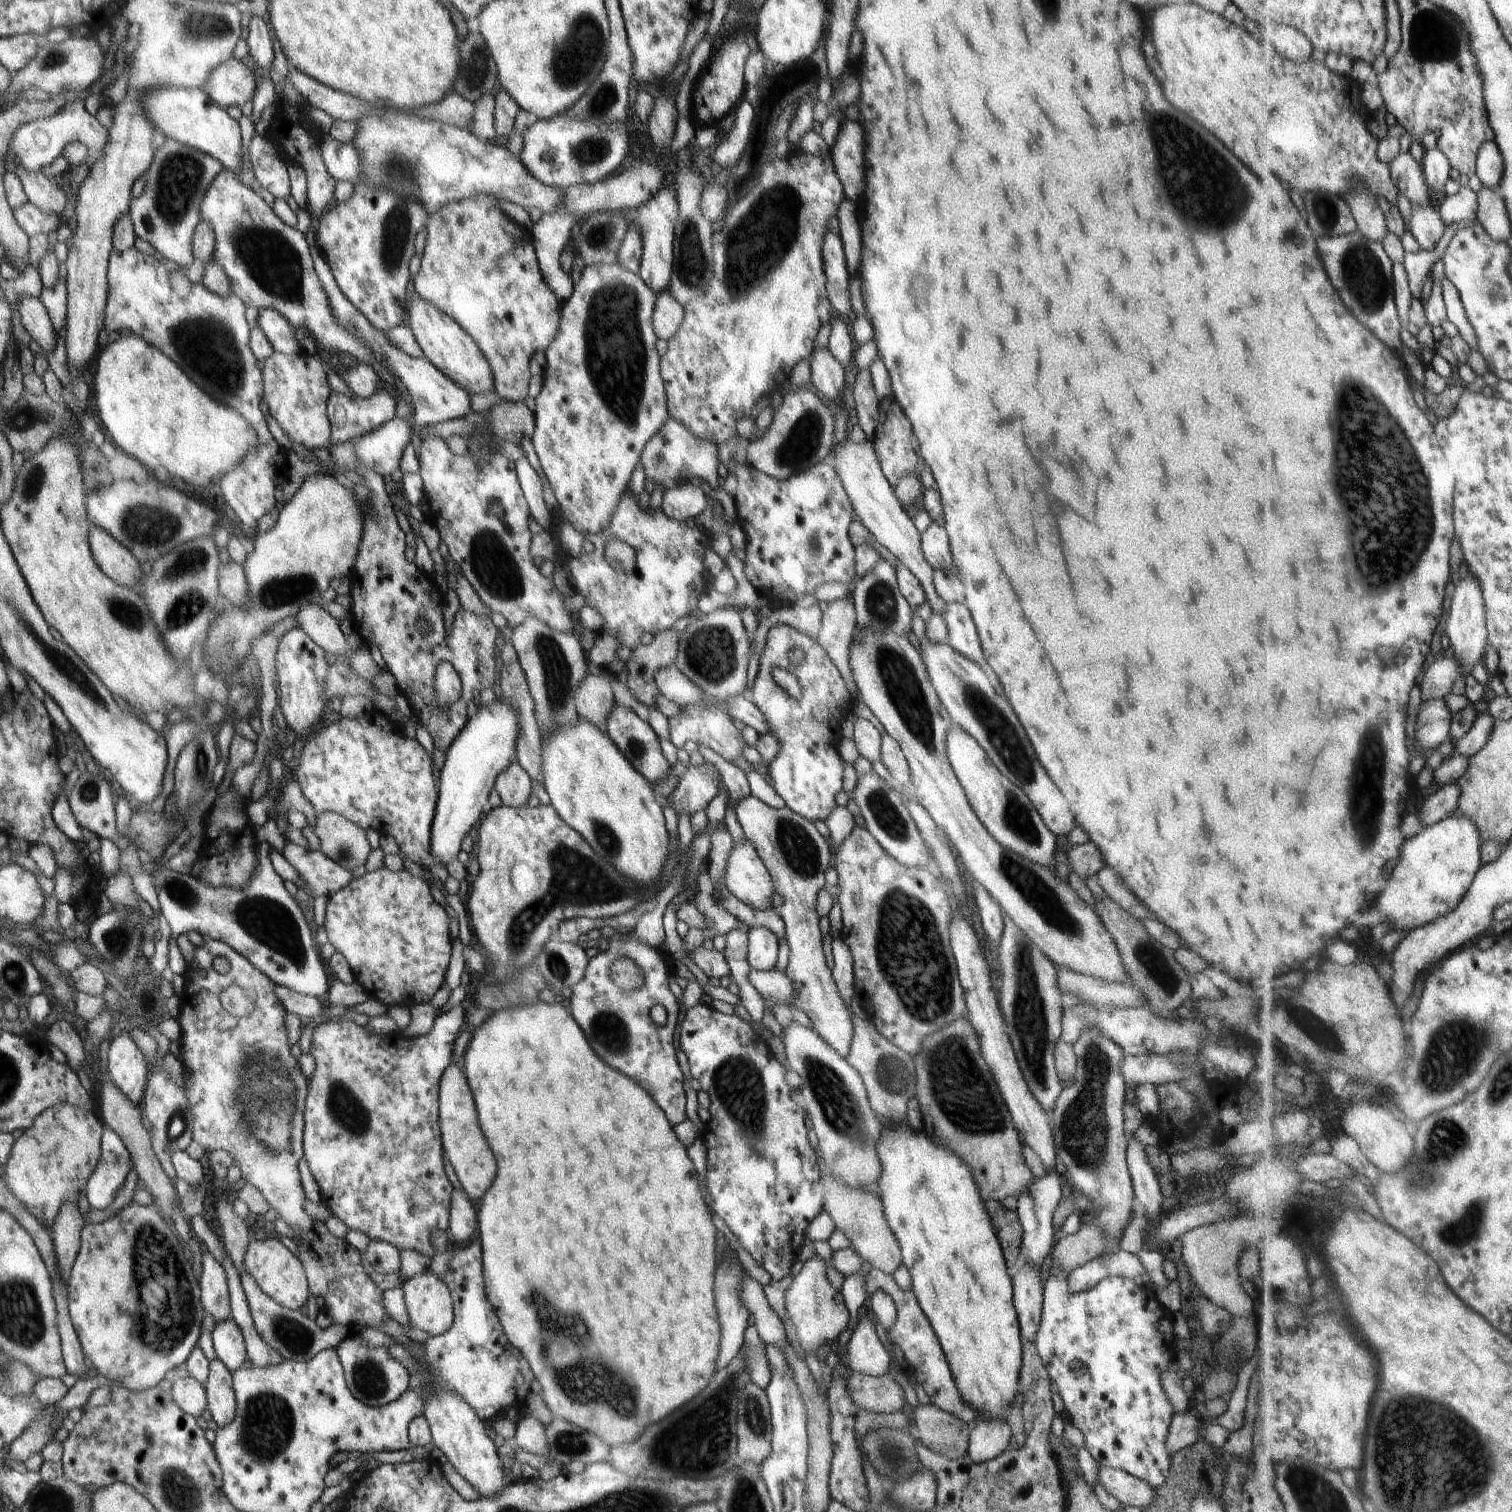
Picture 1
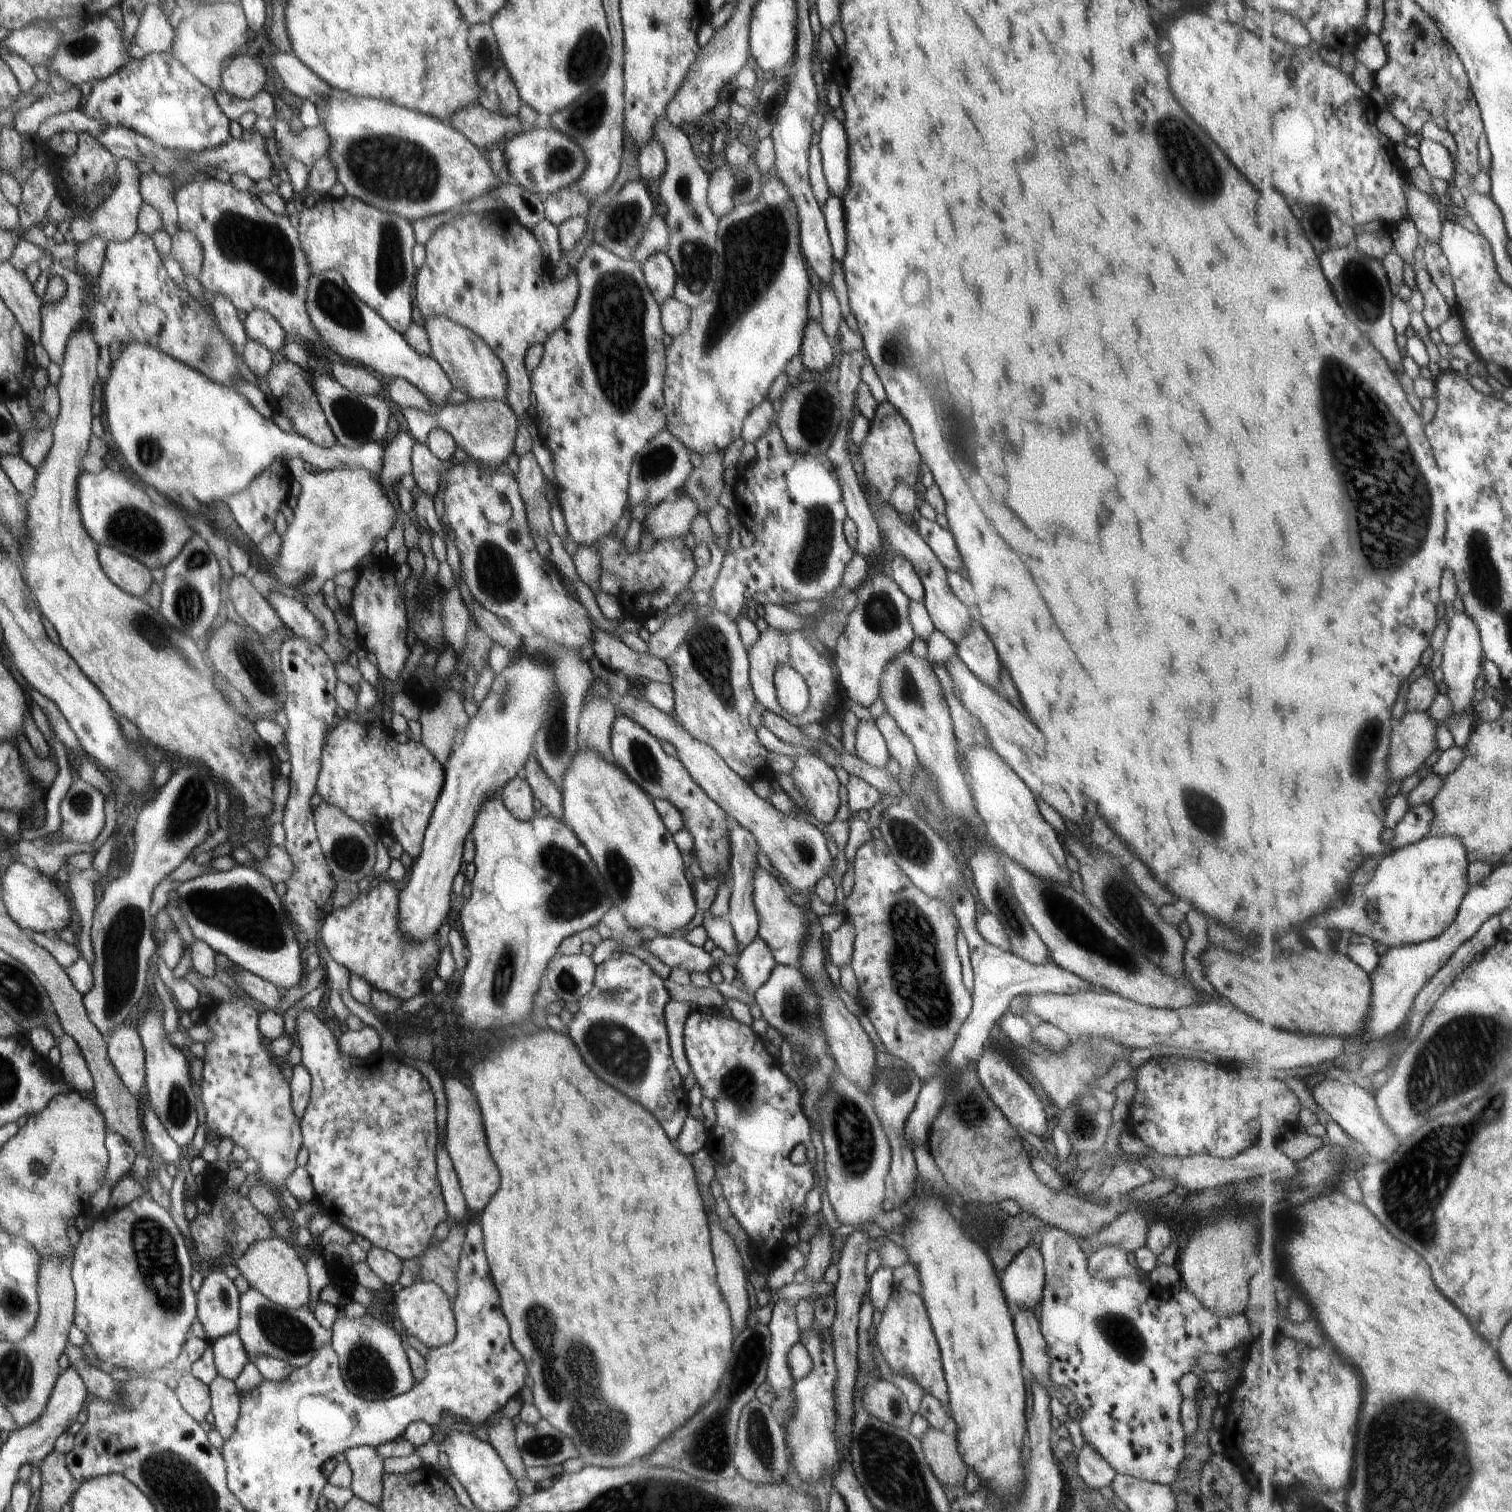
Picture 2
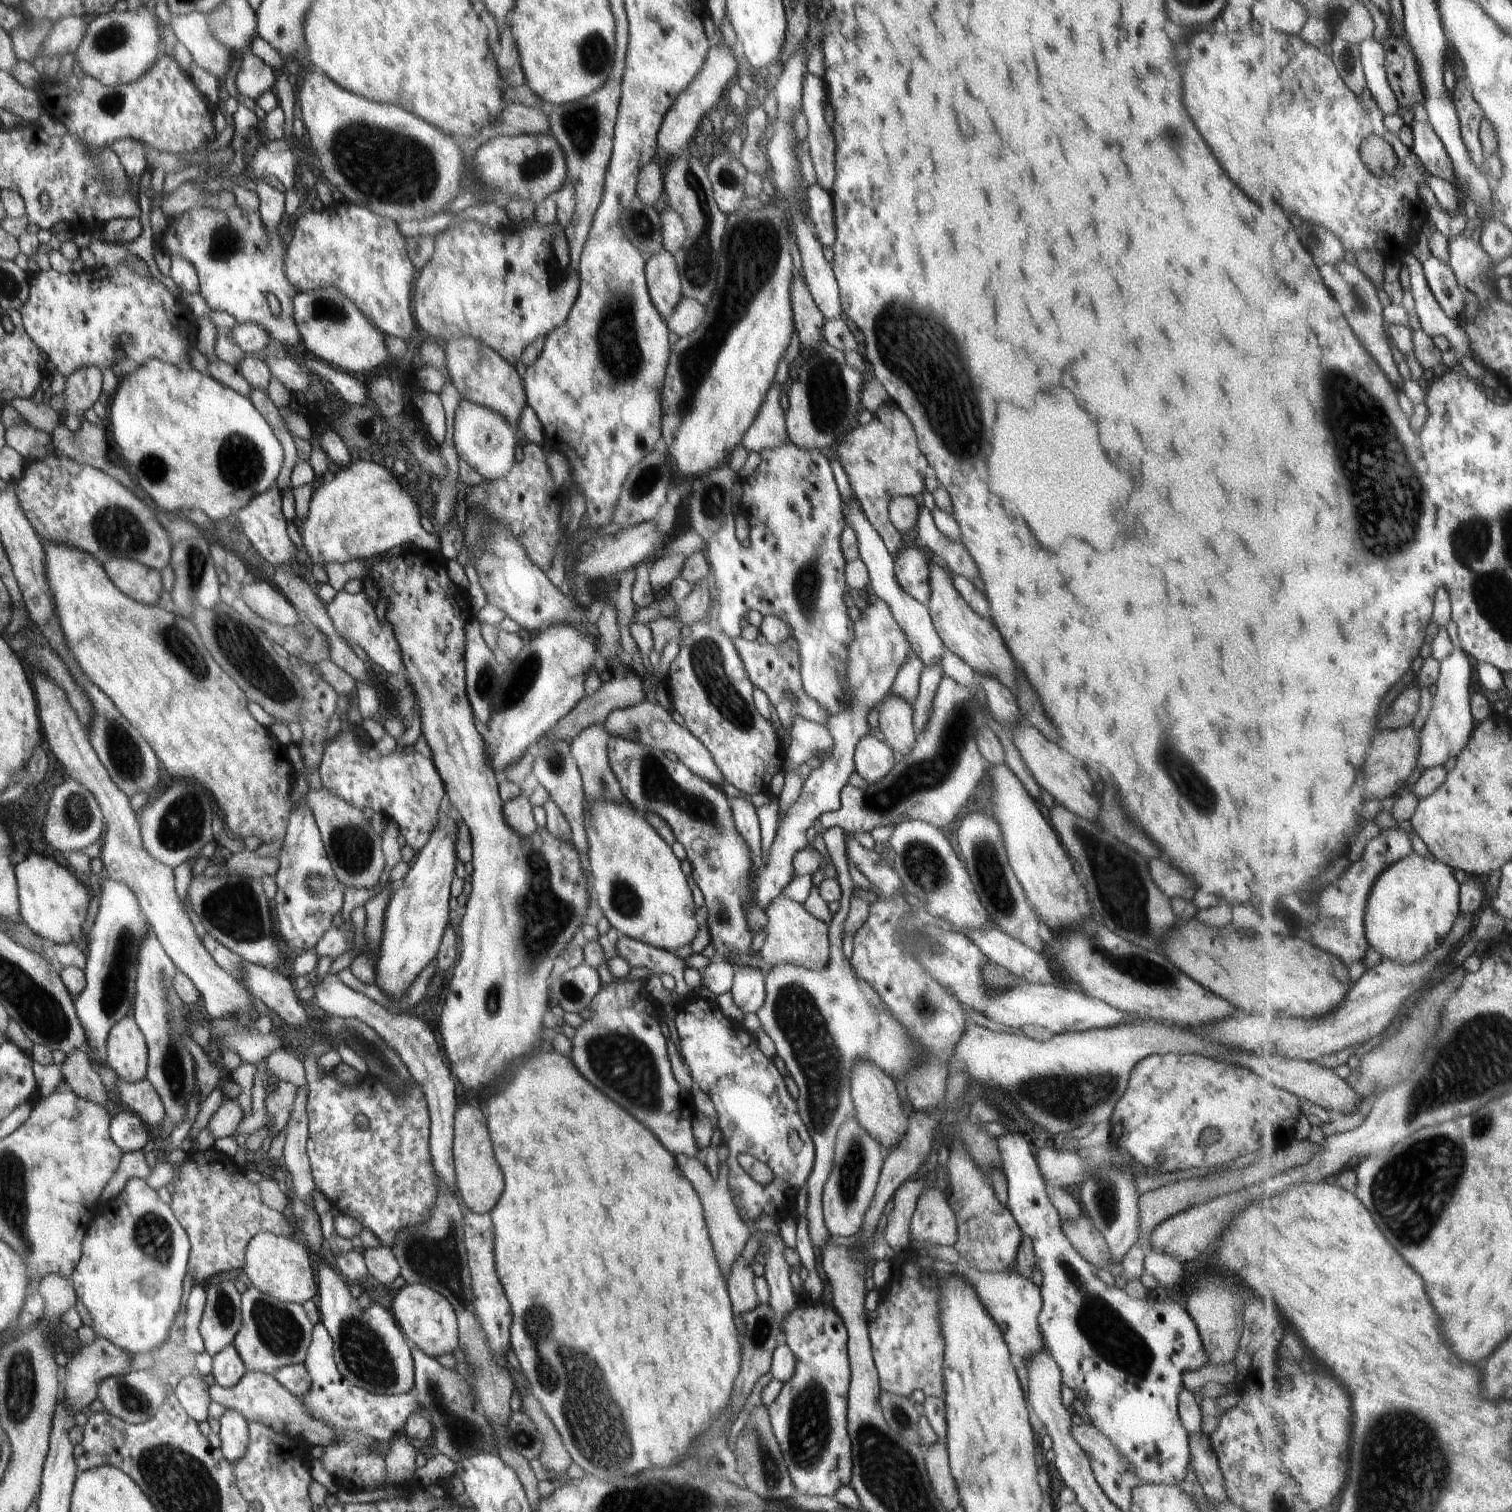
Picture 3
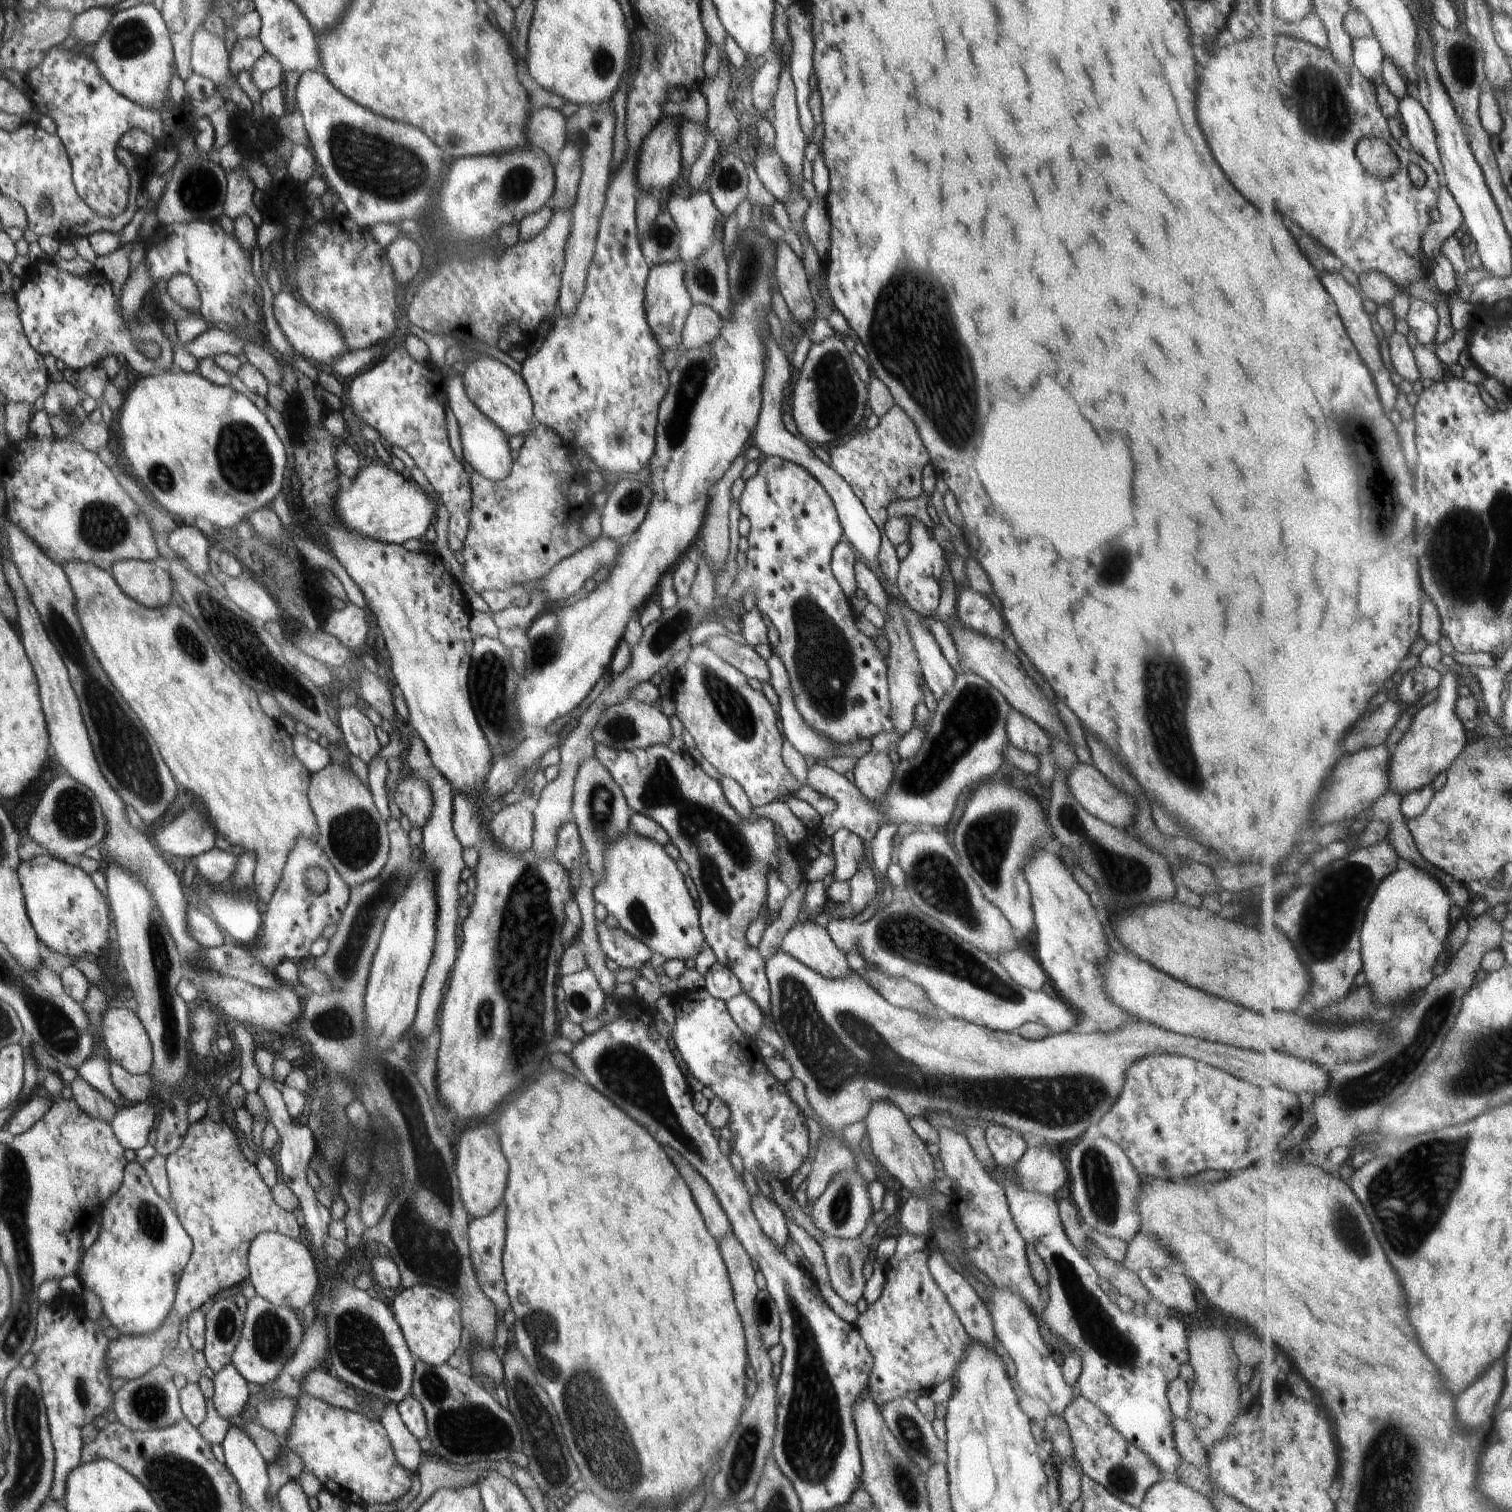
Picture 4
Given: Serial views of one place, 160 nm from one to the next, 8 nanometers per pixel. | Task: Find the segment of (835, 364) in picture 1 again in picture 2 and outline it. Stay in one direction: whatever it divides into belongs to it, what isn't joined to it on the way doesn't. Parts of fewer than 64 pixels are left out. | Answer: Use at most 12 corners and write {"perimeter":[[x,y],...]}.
{"perimeter":[[808,319],[799,355],[803,365],[822,372],[834,349],[821,322]]}

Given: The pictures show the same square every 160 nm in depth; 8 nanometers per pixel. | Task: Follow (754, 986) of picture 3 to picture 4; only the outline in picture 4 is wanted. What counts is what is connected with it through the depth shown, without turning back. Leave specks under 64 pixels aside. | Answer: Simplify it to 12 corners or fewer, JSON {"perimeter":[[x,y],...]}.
{"perimeter":[[742,991],[725,1001],[747,1037],[756,1039],[765,1016]]}

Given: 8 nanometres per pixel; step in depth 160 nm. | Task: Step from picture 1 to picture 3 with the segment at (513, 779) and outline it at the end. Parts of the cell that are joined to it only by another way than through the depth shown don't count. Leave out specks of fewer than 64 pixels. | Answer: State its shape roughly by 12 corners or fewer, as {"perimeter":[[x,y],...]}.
{"perimeter":[[529,798],[503,803],[505,824],[519,837],[532,837],[538,825]]}

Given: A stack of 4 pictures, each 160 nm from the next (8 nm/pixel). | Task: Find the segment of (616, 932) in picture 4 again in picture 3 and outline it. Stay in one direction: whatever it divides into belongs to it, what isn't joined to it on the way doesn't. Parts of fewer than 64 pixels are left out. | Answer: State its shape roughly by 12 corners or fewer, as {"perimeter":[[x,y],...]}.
{"perimeter":[[620,935],[615,947],[630,969],[646,966],[655,976],[675,978],[671,994],[692,990],[683,977],[684,959]]}

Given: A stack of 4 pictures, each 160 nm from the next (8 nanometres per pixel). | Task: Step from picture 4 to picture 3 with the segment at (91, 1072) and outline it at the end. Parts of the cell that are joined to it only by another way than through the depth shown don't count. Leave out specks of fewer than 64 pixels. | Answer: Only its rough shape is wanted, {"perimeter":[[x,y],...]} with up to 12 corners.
{"perimeter":[[100,881],[84,990],[73,999],[94,1066],[133,1007],[150,927],[127,883]]}

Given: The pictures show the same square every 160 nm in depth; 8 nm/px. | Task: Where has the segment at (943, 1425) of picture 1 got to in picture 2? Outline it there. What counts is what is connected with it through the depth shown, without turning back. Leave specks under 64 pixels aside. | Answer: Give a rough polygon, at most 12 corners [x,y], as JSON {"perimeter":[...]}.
{"perimeter":[[929,1426],[921,1445],[941,1486],[964,1485],[968,1468],[954,1429]]}

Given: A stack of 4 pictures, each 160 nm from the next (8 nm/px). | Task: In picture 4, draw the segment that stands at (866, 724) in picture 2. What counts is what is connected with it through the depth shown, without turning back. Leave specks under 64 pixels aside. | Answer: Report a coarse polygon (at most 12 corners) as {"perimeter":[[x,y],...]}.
{"perimeter":[[870,751],[853,770],[867,799],[888,794],[894,763],[887,751]]}

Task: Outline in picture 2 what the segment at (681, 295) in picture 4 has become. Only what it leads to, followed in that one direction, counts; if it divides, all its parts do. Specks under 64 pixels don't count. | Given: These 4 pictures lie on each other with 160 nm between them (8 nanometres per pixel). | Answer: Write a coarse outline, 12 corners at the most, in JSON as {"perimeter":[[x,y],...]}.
{"perimeter":[[667,254],[642,262],[656,302],[673,296],[676,271]]}

